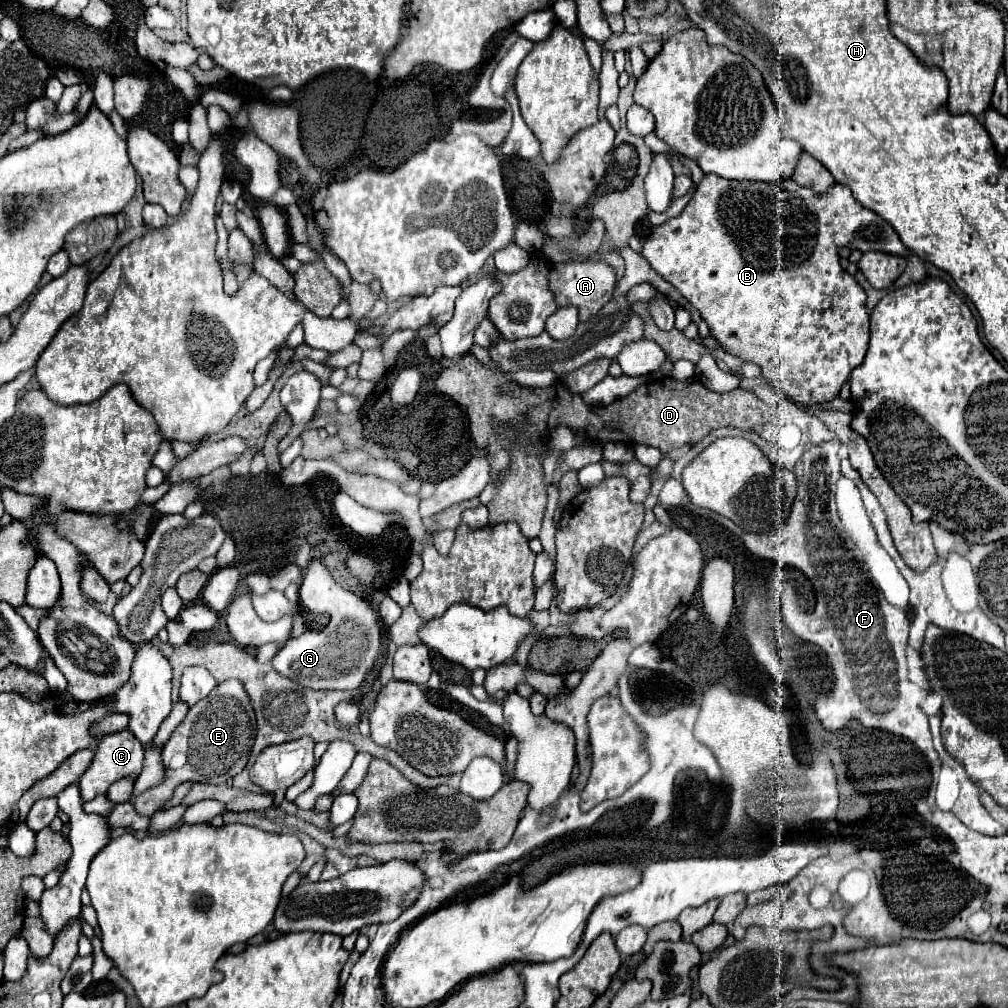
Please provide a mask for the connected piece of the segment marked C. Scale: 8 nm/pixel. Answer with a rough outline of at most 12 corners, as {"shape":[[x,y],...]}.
{"shape":[[128,729],[100,737],[82,799],[138,777],[144,747]]}

